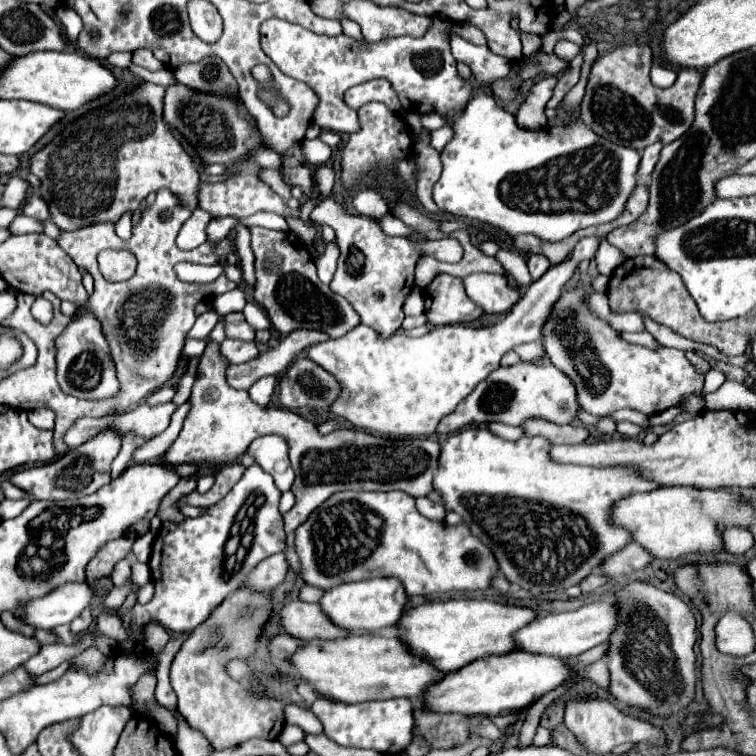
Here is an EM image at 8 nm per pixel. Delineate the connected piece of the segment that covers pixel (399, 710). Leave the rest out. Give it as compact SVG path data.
M317 698L311 710L321 720L325 736L329 736L333 742L341 746L373 748L381 754L397 754L403 752L405 746L411 742L413 704L407 698L393 698L383 702L359 702L359 704L343 704L327 698Z

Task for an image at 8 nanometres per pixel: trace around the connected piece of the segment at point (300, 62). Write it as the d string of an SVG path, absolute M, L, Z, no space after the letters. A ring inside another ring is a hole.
M271 18L261 26L261 48L283 74L305 82L317 94L319 104L313 112L313 122L319 124L319 128L351 134L360 128L358 114L345 104L343 94L347 88L373 78L389 80L407 112L453 116L463 110L471 96L471 82L457 76L457 62L451 56L447 38L449 26L449 20L433 18L433 26L423 38L391 38L371 44L365 40L351 40L345 34L315 34L287 20Z

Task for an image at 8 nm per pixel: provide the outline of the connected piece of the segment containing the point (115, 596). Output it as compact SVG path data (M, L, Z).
M131 577L128 578L127 582L121 587L113 587L107 597L105 598L103 604L106 610L115 610L111 612L116 612L119 607L123 604L125 598L132 591L132 580Z

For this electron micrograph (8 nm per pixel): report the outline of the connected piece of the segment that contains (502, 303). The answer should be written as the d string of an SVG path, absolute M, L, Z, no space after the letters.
M471 274L463 280L467 296L483 308L483 312L507 312L517 300L519 292L507 286L505 276L497 274Z

